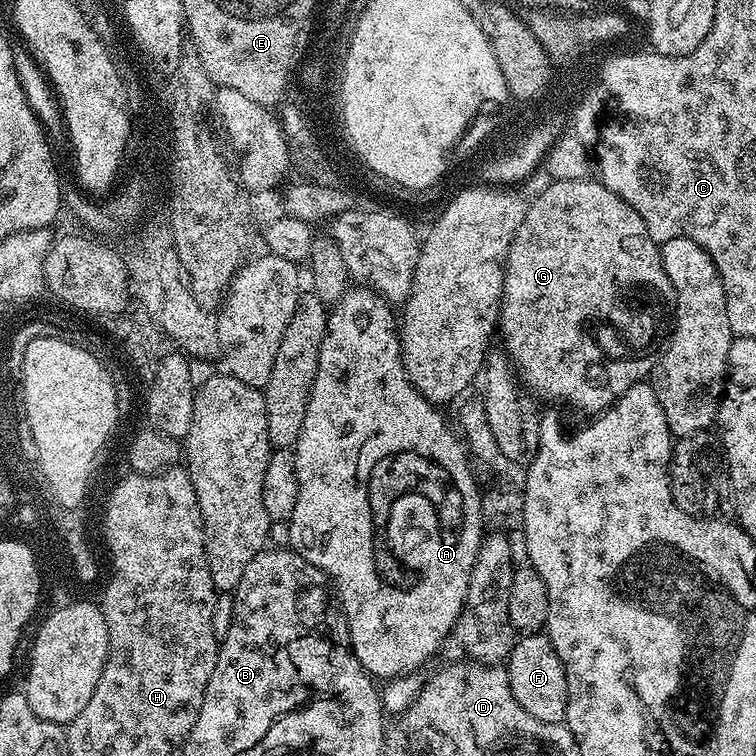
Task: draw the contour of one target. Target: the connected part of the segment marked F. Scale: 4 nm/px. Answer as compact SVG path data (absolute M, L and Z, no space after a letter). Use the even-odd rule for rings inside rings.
M521 635L512 647L512 653L508 655L506 667L510 678L510 690L514 690L514 698L518 698L518 706L522 706L526 714L538 718L538 722L565 723L564 715L568 705L566 670L547 635Z

